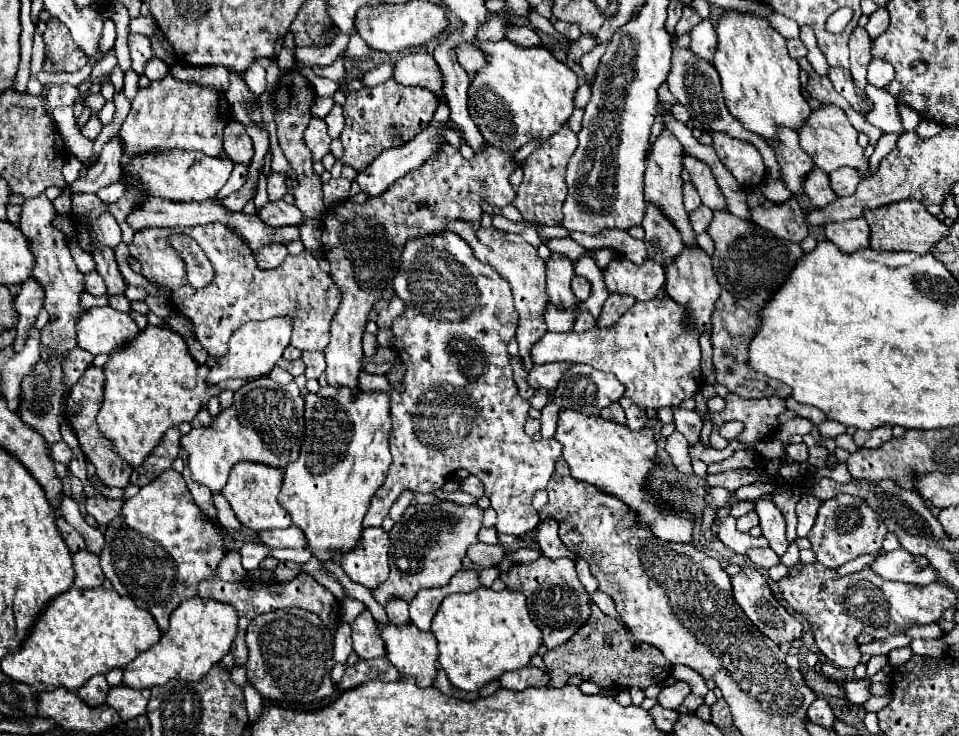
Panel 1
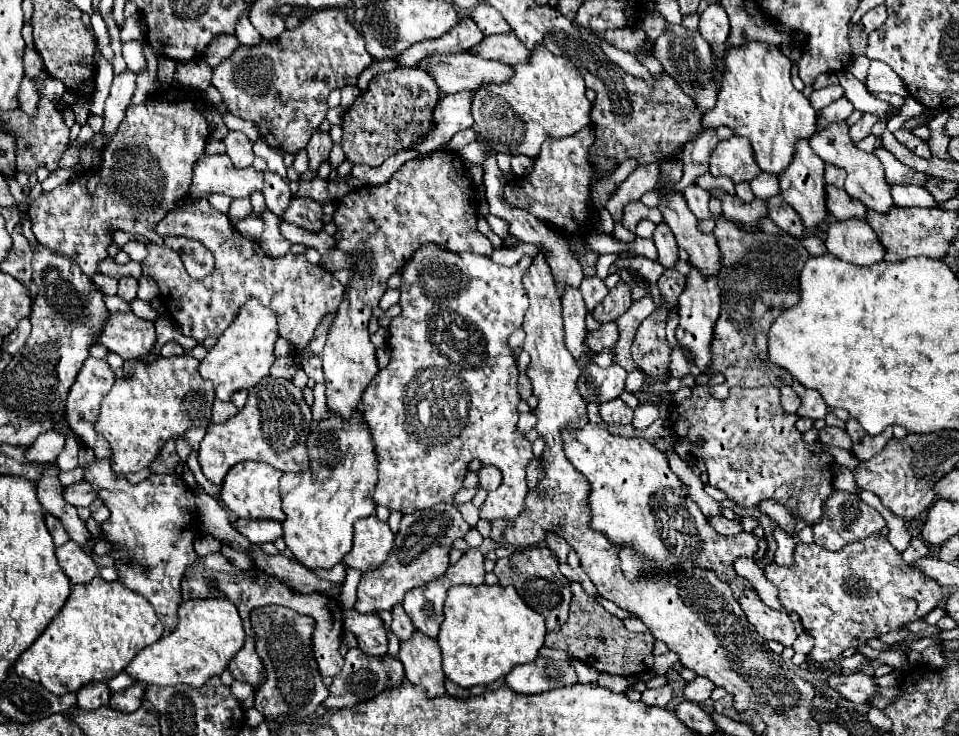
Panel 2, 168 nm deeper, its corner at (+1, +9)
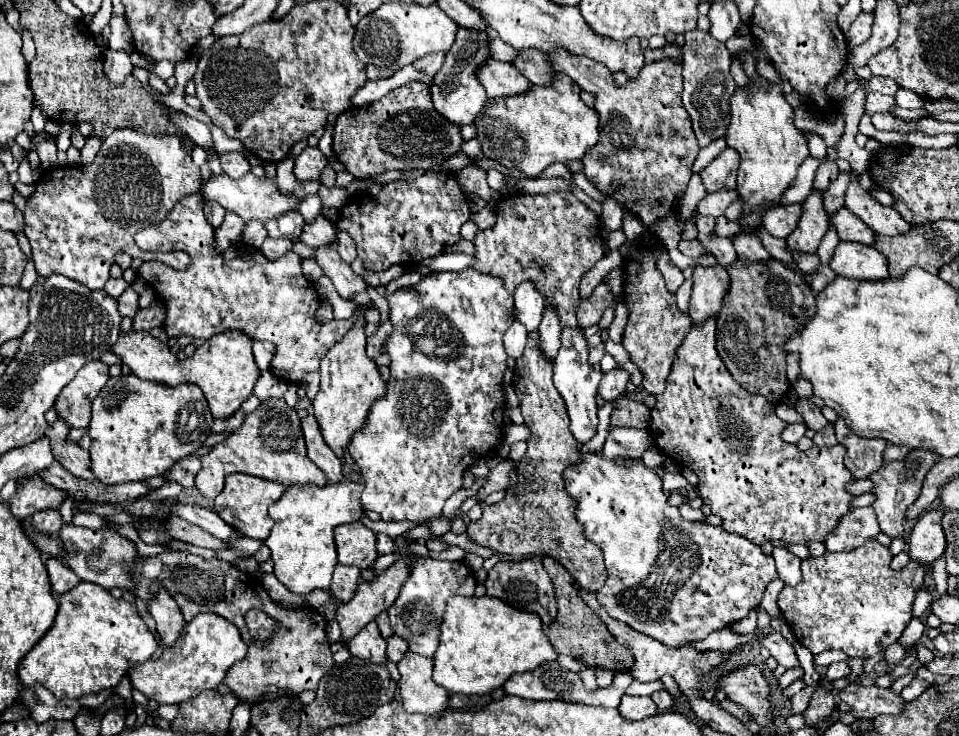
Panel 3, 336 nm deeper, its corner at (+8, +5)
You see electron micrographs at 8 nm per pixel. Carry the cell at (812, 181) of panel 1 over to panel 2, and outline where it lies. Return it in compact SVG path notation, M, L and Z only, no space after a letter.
M833 185L827 187L827 209L829 209L829 213L837 221L845 221L845 219L865 219L867 217L865 205L861 205L853 197L849 197L843 189L833 189Z

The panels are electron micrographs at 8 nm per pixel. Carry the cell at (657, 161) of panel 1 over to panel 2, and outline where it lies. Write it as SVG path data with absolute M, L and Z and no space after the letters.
M667 189L659 209L663 211L665 223L673 231L677 245L689 253L689 263L705 277L717 277L721 271L721 249L717 247L715 235L697 231L697 219L689 213L681 193Z

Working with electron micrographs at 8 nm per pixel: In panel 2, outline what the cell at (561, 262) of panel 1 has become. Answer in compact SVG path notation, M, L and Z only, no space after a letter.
M569 289L569 293L565 293L565 297L561 299L563 299L563 325L565 325L567 349L571 351L575 359L579 359L585 353L593 355L593 351L585 345L585 337L589 333L585 327L587 309L585 309L579 289Z

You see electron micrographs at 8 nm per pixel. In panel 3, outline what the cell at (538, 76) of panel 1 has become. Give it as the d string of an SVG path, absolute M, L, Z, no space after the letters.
M556 73L550 85L530 85L528 93L490 99L486 103L486 117L478 115L476 119L476 139L488 159L504 167L520 167L528 177L538 177L550 163L582 159L586 149L598 143L598 113L582 103L580 89L570 77Z

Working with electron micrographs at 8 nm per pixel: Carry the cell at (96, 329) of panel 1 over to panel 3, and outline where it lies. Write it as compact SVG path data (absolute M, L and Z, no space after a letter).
M132 329L128 333L120 333L118 341L112 345L112 351L140 379L160 381L166 385L178 385L186 381L196 383L206 395L212 415L218 419L226 419L228 415L240 409L242 401L248 399L260 377L260 369L252 355L252 343L254 341L246 337L242 331L226 331L222 335L214 335L212 339L204 341L204 345L200 345L194 351L194 357L190 355L186 359L178 359L176 355L170 353L166 343L152 337L148 331Z

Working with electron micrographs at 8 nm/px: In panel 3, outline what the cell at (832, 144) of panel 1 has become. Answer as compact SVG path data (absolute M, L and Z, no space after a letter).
M850 171L850 185L846 189L846 209L850 209L854 215L858 215L874 233L878 235L900 235L910 229L910 225L902 219L902 215L892 209L878 203L870 191L866 191L860 185L860 175L856 171Z

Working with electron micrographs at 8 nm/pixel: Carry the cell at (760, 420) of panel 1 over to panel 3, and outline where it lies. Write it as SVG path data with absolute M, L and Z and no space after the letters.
M708 317L702 325L692 323L690 333L686 333L680 347L690 347L678 351L676 363L684 363L690 359L690 381L682 383L682 389L672 391L670 377L666 391L656 399L656 407L652 409L652 425L650 433L654 443L660 447L664 455L674 459L676 463L690 467L698 475L698 491L702 501L712 509L714 515L724 519L722 529L728 533L738 533L750 539L754 545L762 545L766 541L784 539L788 543L808 543L812 539L824 541L824 537L836 527L840 517L850 511L850 493L844 489L846 481L852 481L852 473L844 465L844 445L834 447L810 447L806 451L798 449L798 445L790 445L782 441L782 429L786 423L776 415L774 405L766 401L762 395L746 393L728 373L722 359L716 353L716 319Z

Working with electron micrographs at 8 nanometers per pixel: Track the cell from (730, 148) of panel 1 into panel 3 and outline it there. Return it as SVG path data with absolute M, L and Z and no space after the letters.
M726 147L708 167L700 171L702 183L708 193L716 193L720 189L736 189L736 175L738 175L740 157L736 149Z

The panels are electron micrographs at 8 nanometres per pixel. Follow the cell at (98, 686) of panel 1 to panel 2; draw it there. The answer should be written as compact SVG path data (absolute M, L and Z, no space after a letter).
M105 683L85 685L85 689L77 691L77 707L81 711L93 711L93 709L109 705L109 697L111 697L111 691Z

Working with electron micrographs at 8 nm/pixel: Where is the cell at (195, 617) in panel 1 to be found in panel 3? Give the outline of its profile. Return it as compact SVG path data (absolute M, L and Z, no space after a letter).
M200 613L188 621L178 635L174 647L162 651L158 659L148 659L142 665L130 669L128 677L134 689L158 703L182 703L196 697L202 691L216 689L226 671L246 655L246 643L234 623L214 613Z

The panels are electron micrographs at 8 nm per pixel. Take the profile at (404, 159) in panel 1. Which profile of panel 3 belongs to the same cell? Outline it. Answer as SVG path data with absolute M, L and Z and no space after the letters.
M458 29L456 41L446 55L444 67L434 77L434 83L430 87L434 109L442 113L442 117L446 117L448 121L454 121L454 125L458 127L472 123L488 101L484 87L474 79L476 67L482 65L486 59L488 59L488 33L474 29Z

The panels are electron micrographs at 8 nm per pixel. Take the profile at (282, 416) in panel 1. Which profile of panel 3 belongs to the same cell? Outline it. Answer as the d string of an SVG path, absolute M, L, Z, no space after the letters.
M270 397L260 401L258 409L244 417L240 429L230 433L222 443L214 445L206 455L202 455L202 469L196 475L196 487L206 499L214 499L222 487L224 477L230 473L248 473L254 477L278 481L286 487L290 485L326 485L326 475L308 459L300 417L294 407L288 407L284 399Z

